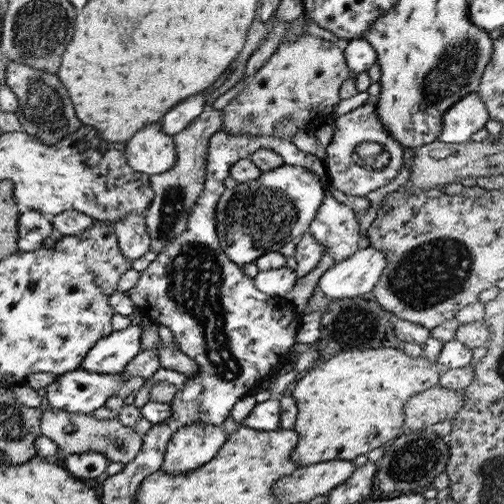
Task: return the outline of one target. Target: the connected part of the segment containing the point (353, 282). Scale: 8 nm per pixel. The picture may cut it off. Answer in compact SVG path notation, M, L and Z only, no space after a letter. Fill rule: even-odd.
M366 245L356 253L348 261L334 264L320 277L317 286L328 300L370 295L380 280L387 266L384 252Z

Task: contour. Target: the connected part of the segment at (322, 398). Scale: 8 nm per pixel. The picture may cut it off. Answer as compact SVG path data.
M391 344L370 350L342 352L327 361L322 360L300 374L288 390L290 396L297 402L299 412L293 429L300 435L290 459L296 461L298 466L336 459L352 461L360 454L367 454L378 446L386 447L404 431L403 407L407 400L437 385L441 371L438 362L430 362L423 356L418 358L408 356L402 348L398 349L398 346Z

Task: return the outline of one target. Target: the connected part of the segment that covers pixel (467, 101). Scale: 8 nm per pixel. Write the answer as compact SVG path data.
M470 93L444 112L437 140L447 144L469 142L476 132L485 128L488 120L486 105L477 93Z

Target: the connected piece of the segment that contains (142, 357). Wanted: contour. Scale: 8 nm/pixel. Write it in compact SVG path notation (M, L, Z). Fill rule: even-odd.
M148 349L136 354L120 373L90 372L82 368L66 372L45 387L48 392L44 398L45 405L63 411L89 414L98 410L101 406L105 406L108 398L112 398L112 396L120 396L120 398L126 399L128 396L136 394L146 384L146 379L153 376L160 367L160 359L158 359L156 349Z

